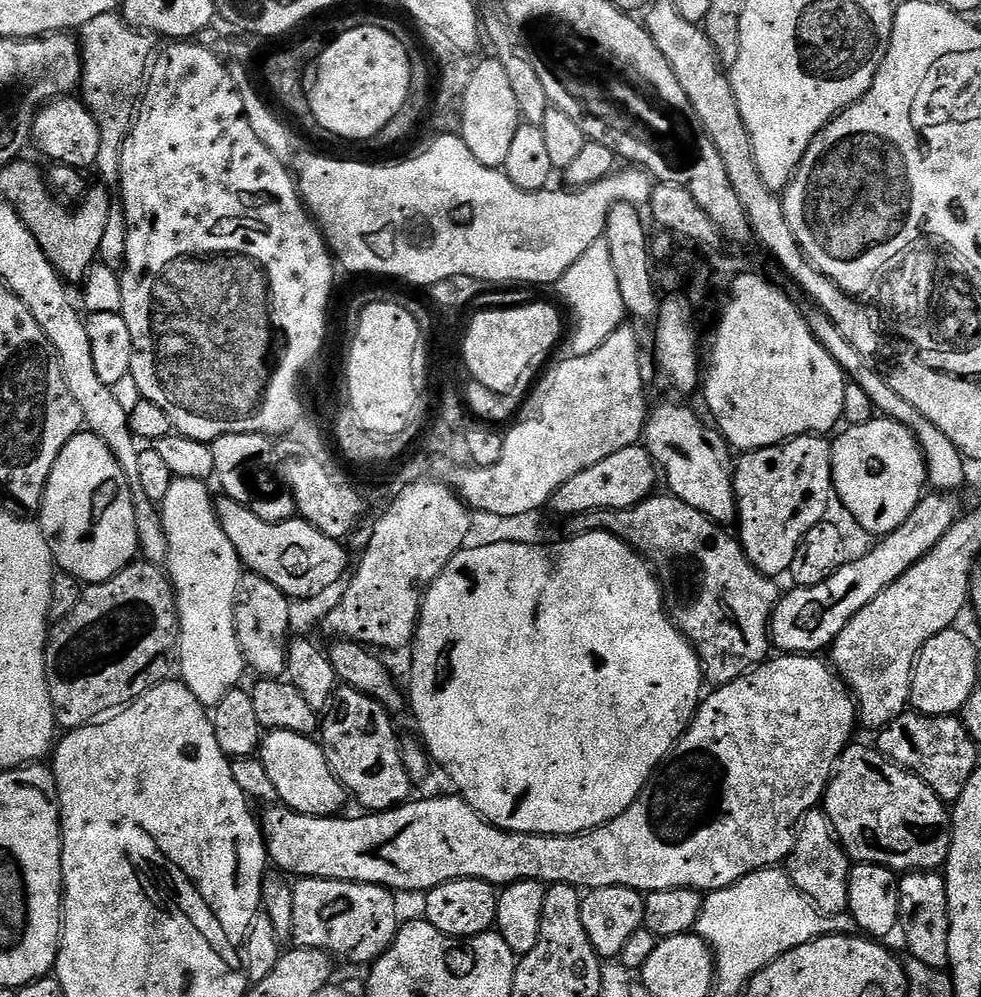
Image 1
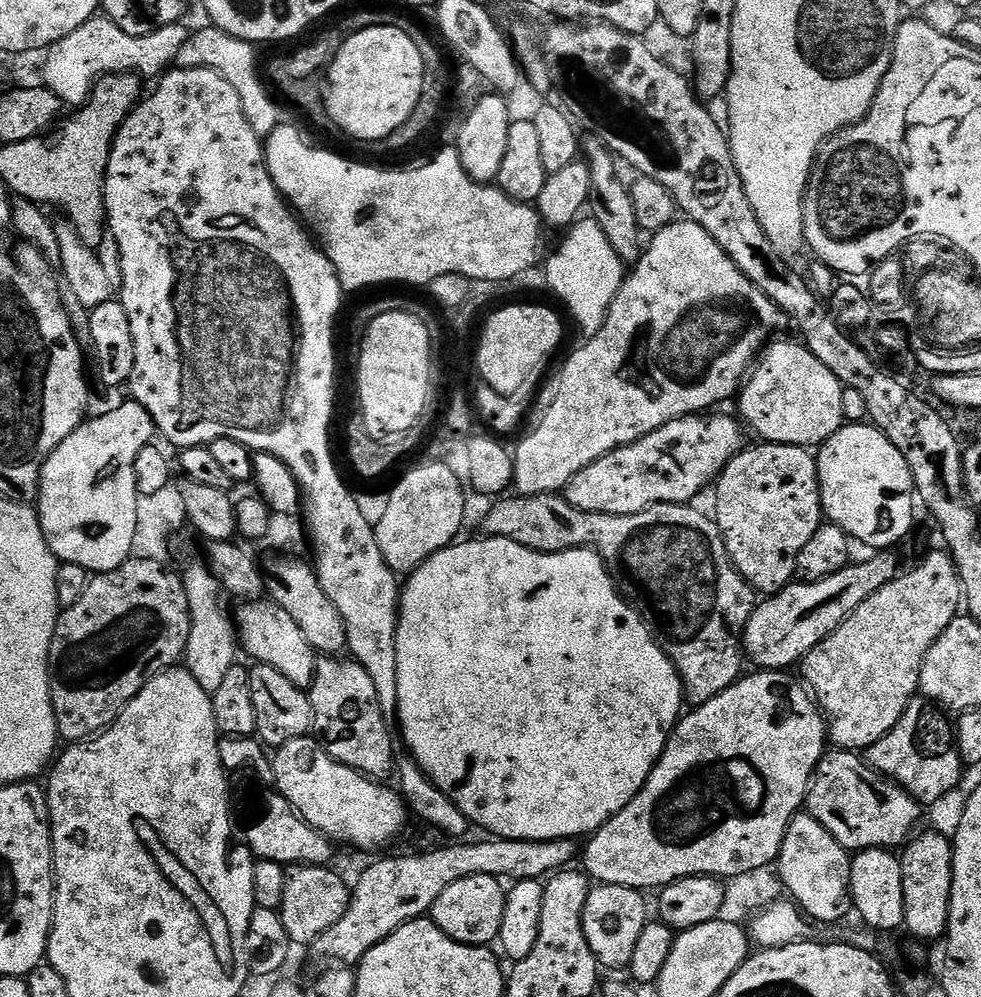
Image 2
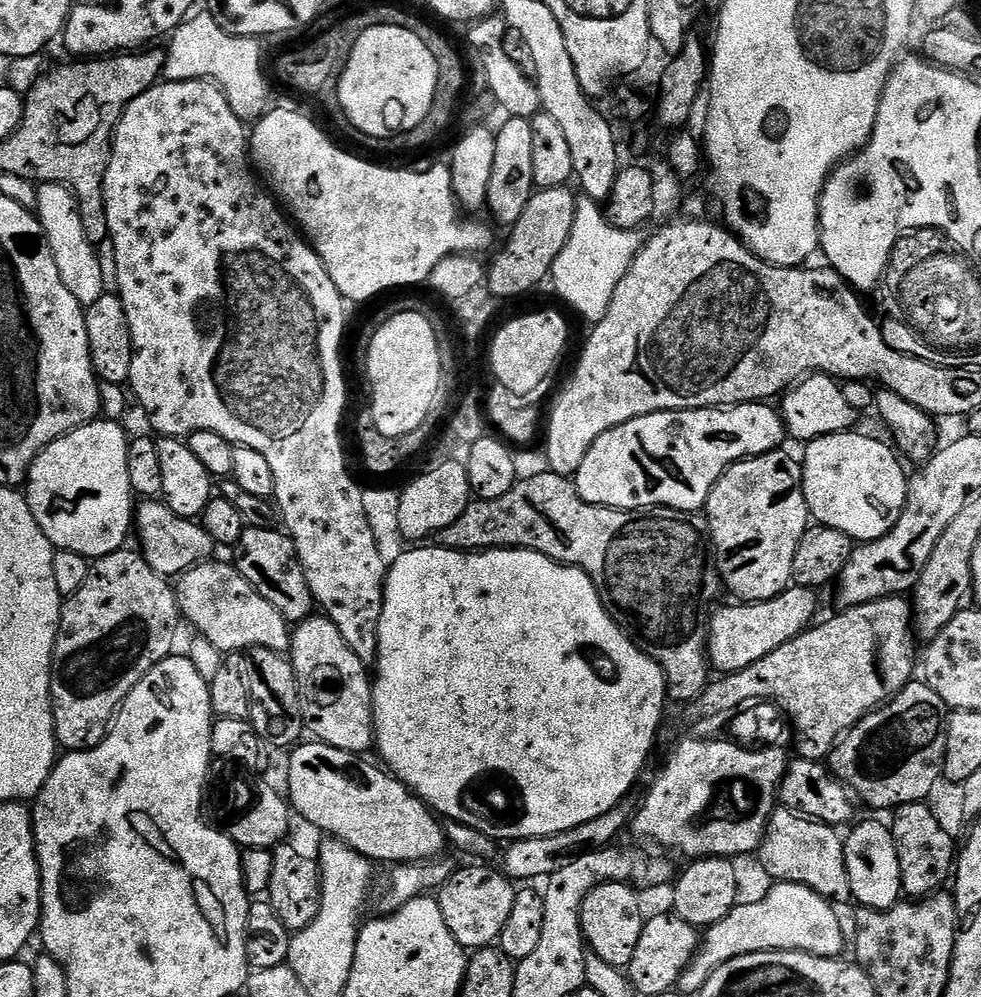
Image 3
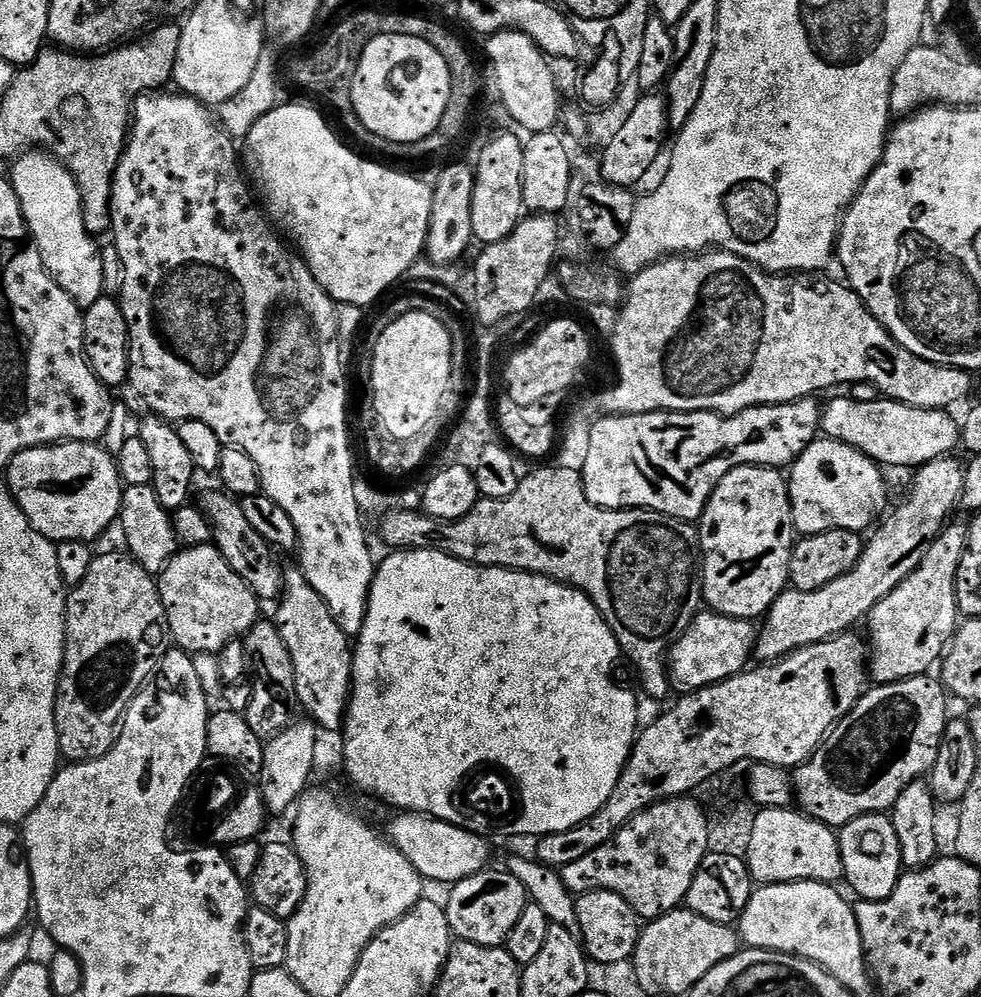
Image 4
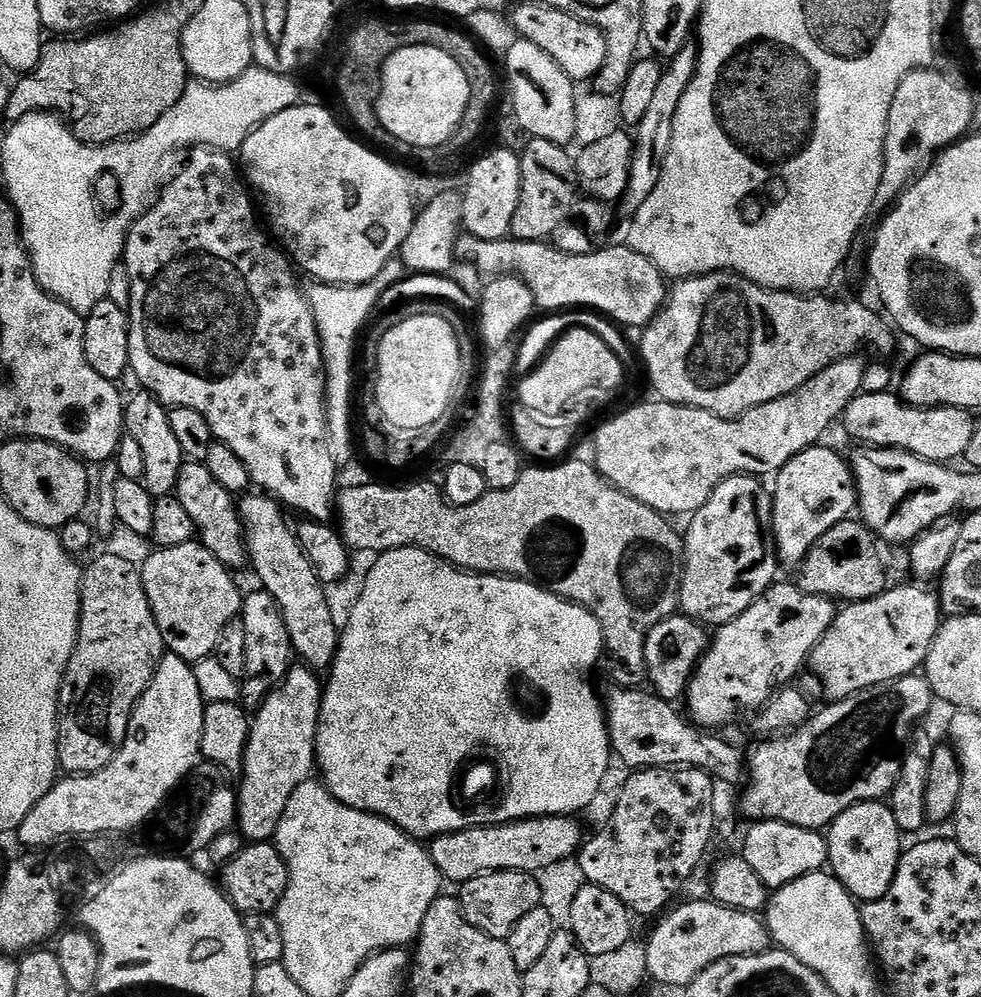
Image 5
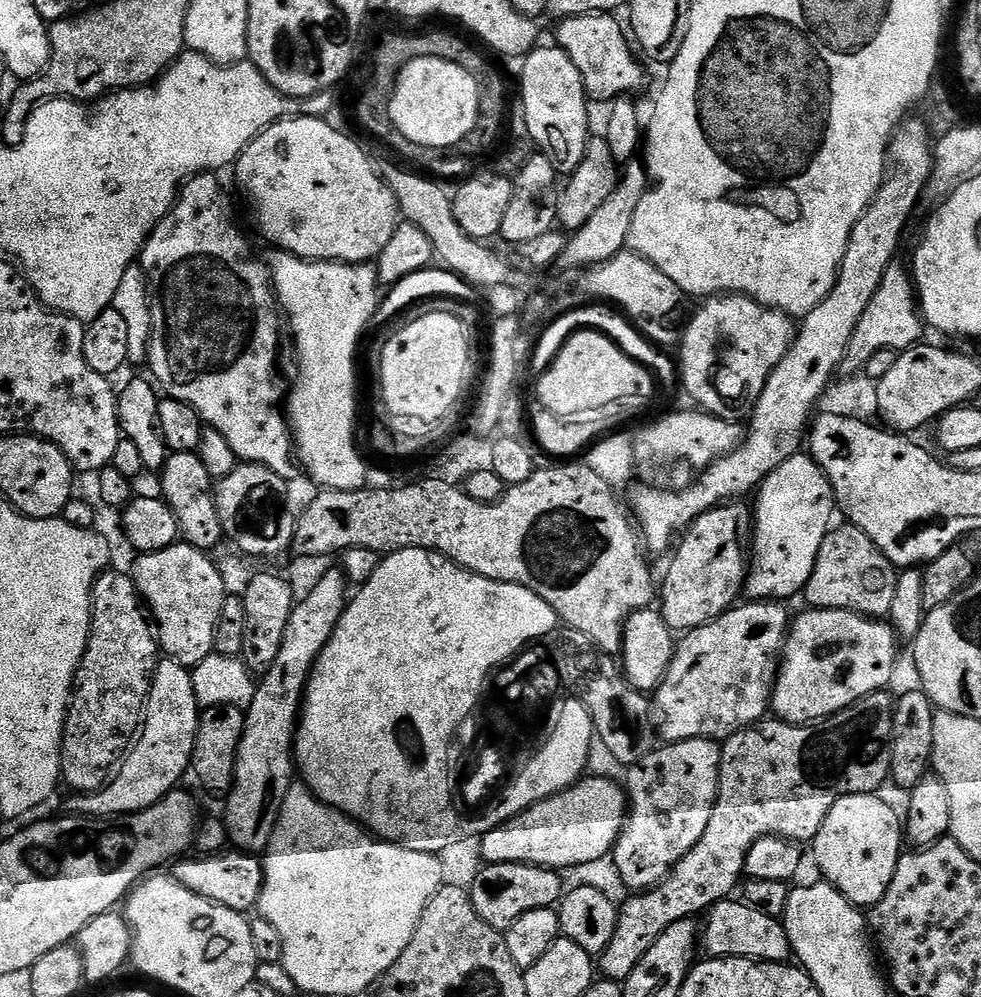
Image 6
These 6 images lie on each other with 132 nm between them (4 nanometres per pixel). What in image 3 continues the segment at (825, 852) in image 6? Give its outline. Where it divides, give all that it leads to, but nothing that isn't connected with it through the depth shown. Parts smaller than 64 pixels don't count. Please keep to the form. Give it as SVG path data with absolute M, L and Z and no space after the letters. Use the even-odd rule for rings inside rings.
M864 820L858 824L844 840L846 874L850 878L852 900L861 908L873 908L884 912L902 900L898 850L894 846L892 829L887 823L879 824L876 820Z

